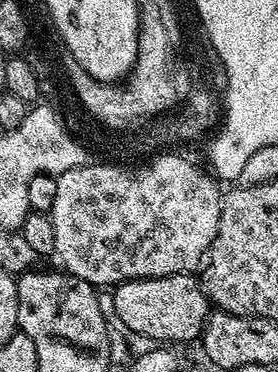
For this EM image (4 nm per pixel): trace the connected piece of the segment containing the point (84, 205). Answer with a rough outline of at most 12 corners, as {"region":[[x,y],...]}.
{"region":[[189,158],[55,177],[54,256],[96,287],[194,274],[220,182]]}

